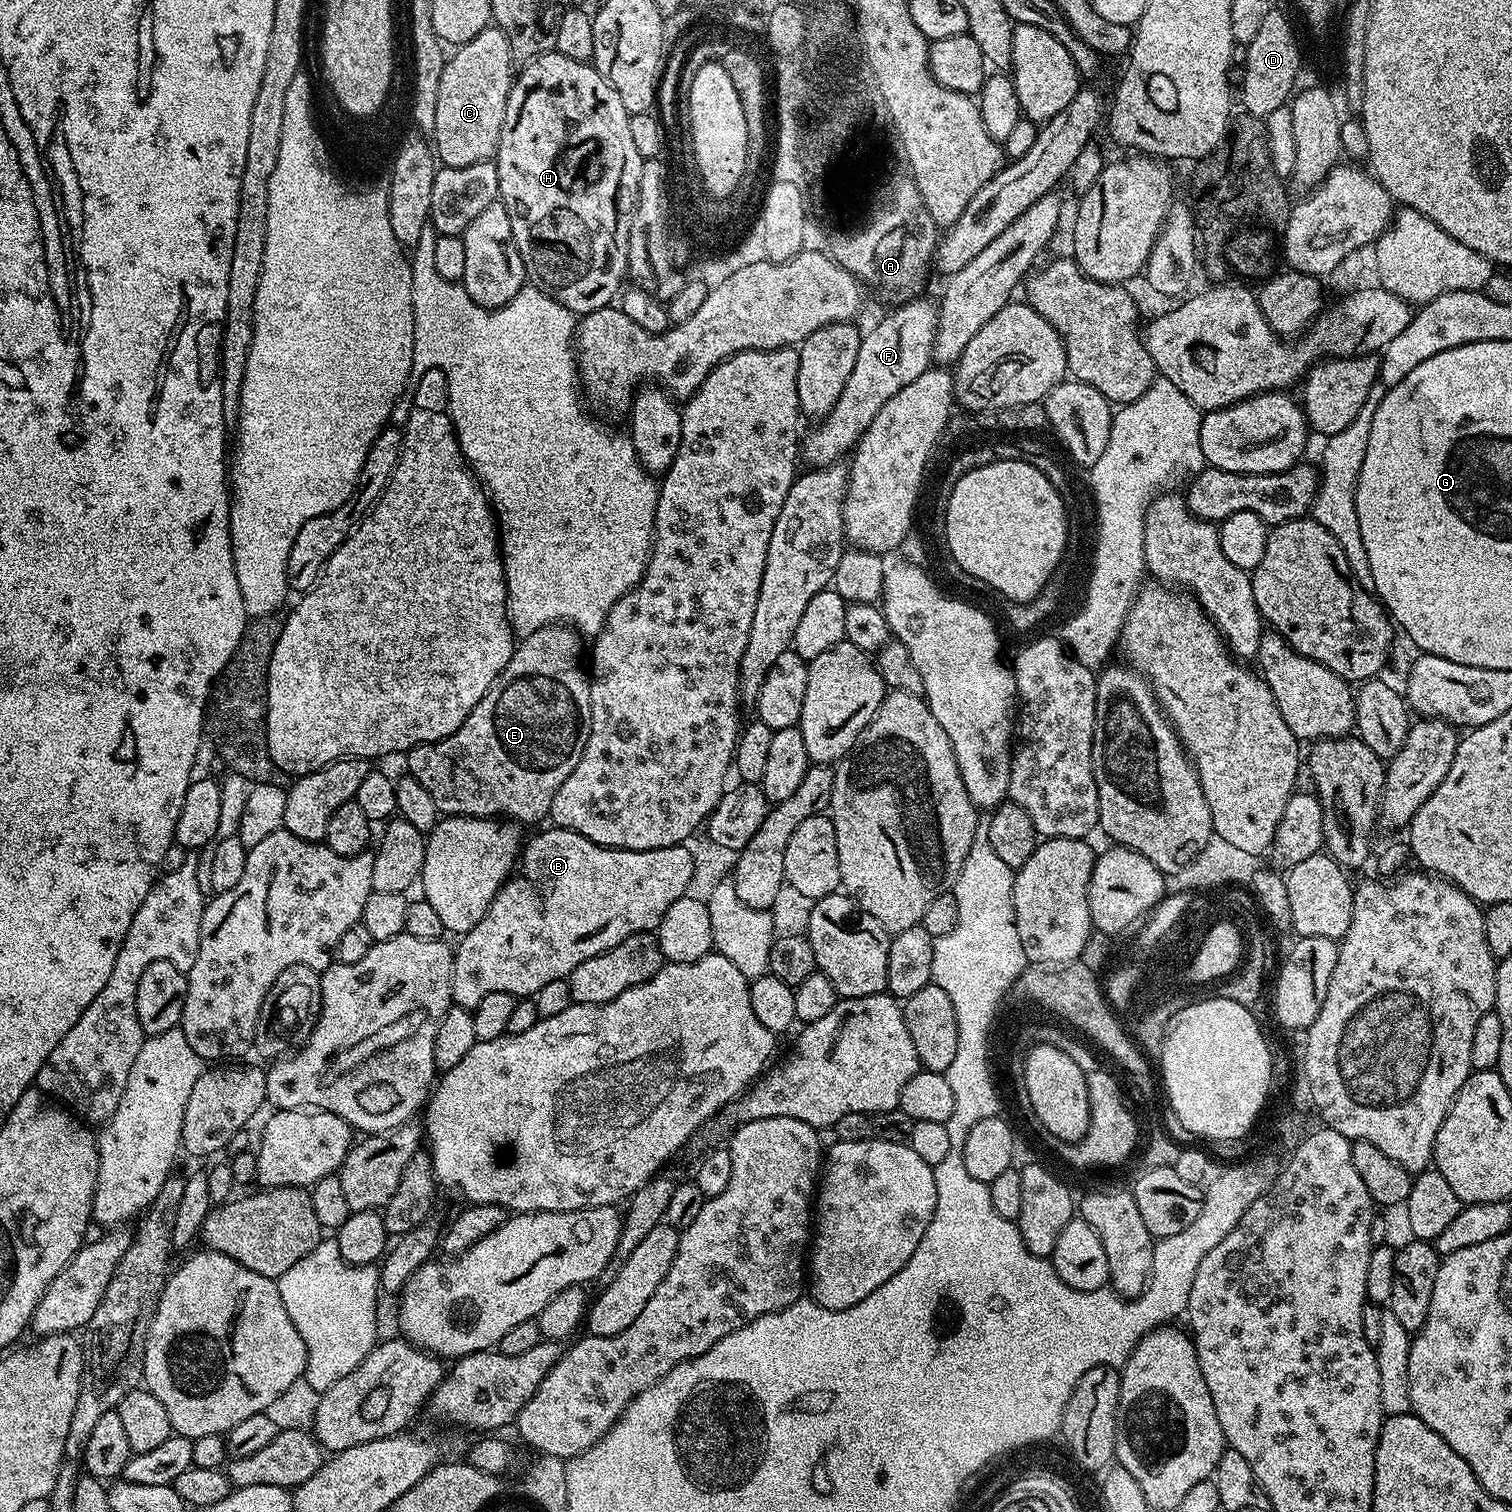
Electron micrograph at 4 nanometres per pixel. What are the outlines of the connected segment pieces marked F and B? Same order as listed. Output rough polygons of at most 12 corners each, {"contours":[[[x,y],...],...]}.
{"contours":[[[933,301],[861,335],[838,402],[803,437],[809,465],[851,453],[878,410],[933,363]],[[548,826],[452,953],[453,1005],[655,933],[692,849]]]}

